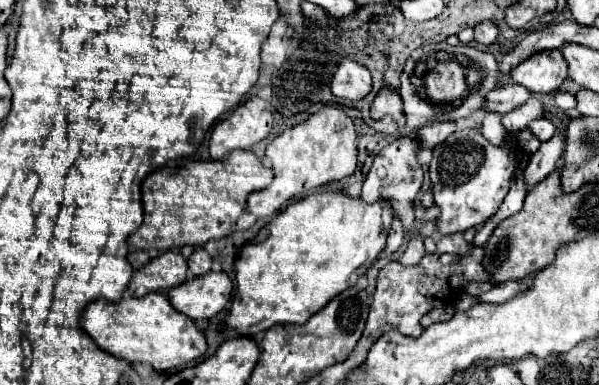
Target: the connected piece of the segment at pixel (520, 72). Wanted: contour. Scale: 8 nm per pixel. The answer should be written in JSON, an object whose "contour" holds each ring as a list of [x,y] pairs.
{"contour":[[[559,49],[539,51],[539,55],[531,55],[531,59],[513,67],[509,77],[513,83],[519,83],[535,93],[553,93],[567,77],[567,63]]]}

